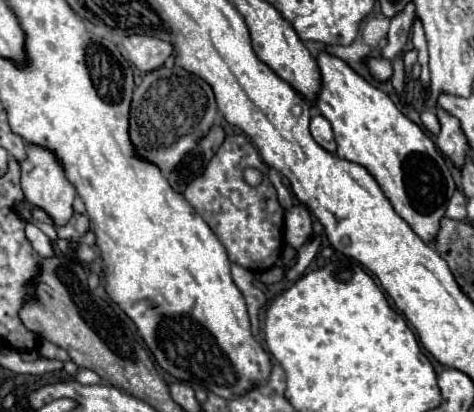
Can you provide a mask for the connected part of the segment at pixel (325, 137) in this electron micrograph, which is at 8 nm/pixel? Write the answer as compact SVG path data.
M313 115L311 117L311 135L313 139L323 147L327 149L329 153L335 153L335 137L333 137L333 131L331 131L331 123L323 117L323 115Z

